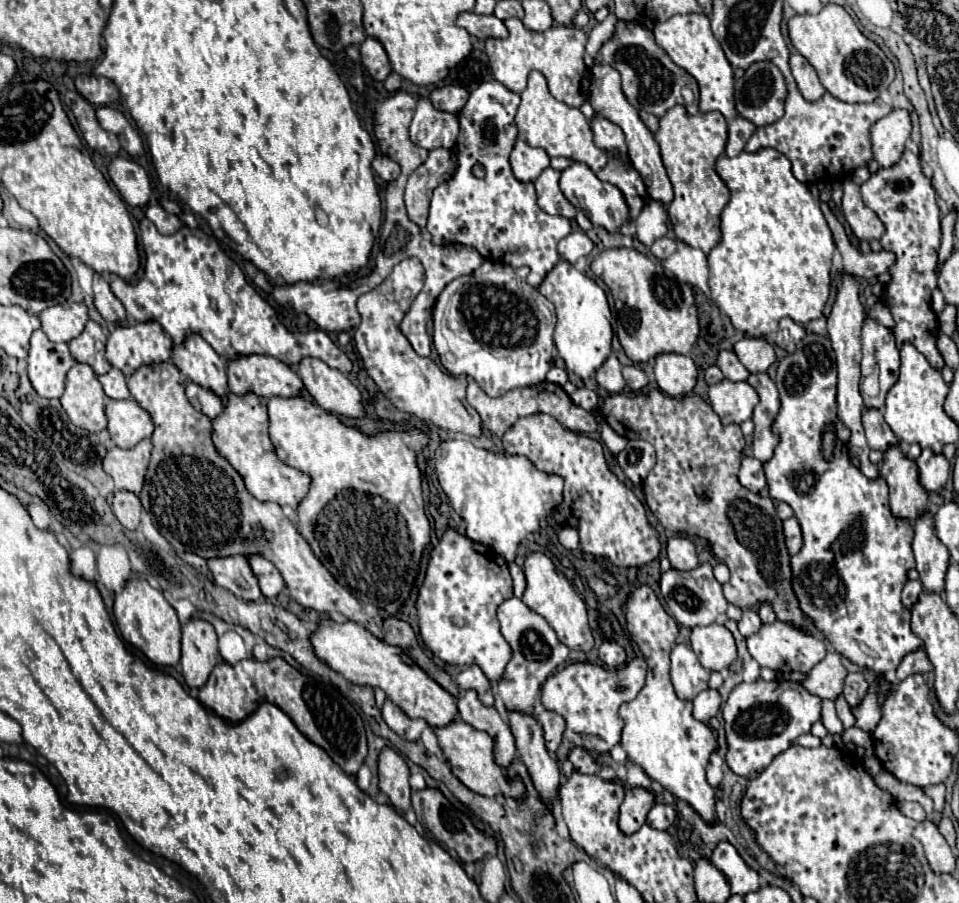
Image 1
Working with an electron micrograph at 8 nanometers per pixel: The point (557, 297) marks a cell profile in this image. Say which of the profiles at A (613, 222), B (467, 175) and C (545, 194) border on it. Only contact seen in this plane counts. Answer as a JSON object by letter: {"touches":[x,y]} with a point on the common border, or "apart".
{"A":"apart","B":{"touches":[547,272]},"C":"apart"}

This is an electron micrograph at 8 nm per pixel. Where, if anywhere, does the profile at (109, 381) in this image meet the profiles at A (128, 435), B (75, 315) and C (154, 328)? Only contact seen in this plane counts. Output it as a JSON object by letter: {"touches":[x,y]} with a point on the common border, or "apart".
{"A":{"touches":[118,399]},"B":"apart","C":{"touches":[119,369]}}

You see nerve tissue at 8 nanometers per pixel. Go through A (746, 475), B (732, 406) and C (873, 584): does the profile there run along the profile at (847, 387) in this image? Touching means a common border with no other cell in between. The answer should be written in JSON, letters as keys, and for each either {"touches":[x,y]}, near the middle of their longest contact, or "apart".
{"A":"apart","B":"apart","C":{"touches":[840,417]}}

